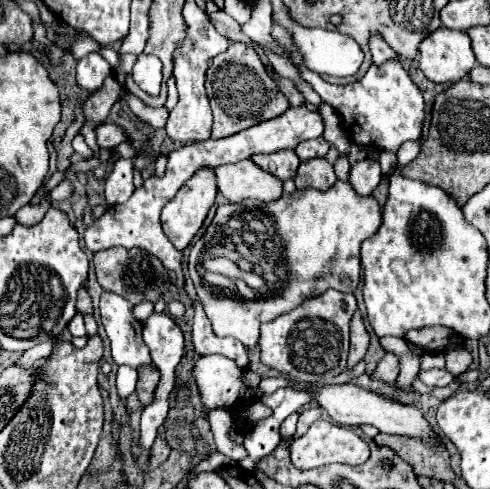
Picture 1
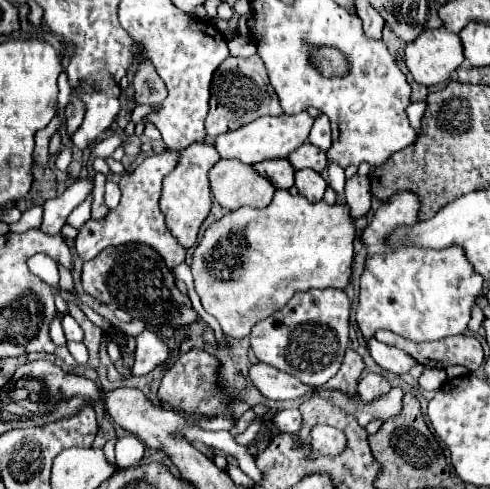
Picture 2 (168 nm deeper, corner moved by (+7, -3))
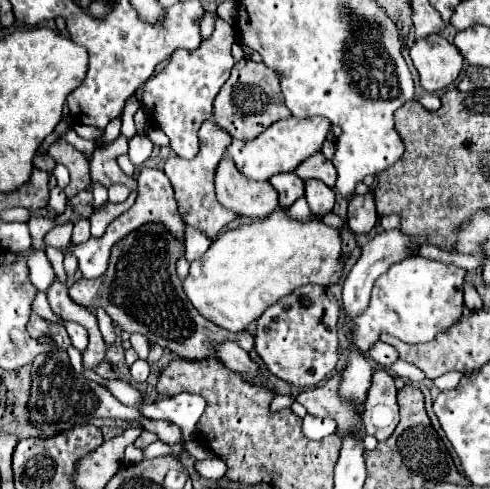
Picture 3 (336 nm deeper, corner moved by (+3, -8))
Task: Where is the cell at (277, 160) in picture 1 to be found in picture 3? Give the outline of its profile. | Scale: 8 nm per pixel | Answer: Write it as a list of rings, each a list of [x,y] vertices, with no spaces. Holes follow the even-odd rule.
[[[285,172],[281,176],[273,176],[273,180],[269,180],[269,182],[279,192],[279,204],[285,208],[289,208],[305,192],[303,180],[295,172]]]

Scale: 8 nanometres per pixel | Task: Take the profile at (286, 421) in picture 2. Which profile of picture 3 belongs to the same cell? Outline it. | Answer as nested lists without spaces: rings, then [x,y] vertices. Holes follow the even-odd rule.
[[[307,414],[303,418],[301,430],[309,440],[321,440],[321,438],[335,432],[335,424],[333,424],[333,420],[321,420],[321,418],[315,418],[315,416]]]

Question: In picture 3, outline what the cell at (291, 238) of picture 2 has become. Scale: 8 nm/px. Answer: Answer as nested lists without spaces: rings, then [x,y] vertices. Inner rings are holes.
[[[279,206],[271,216],[261,222],[243,224],[233,230],[225,230],[219,234],[203,258],[191,264],[189,276],[183,282],[185,294],[193,302],[193,306],[211,322],[219,324],[229,332],[243,332],[251,322],[255,322],[269,306],[279,302],[281,298],[293,294],[301,284],[319,284],[333,286],[343,278],[345,264],[341,256],[341,232],[323,224],[321,218],[313,218],[301,222],[287,214],[287,208]]]

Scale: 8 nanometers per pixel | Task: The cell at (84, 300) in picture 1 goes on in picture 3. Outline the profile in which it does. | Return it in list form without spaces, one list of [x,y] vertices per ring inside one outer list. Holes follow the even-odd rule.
[[[73,224],[57,226],[57,228],[53,228],[53,230],[45,236],[45,242],[47,242],[49,246],[53,246],[55,250],[63,252],[63,248],[71,242],[71,230],[73,230]]]

